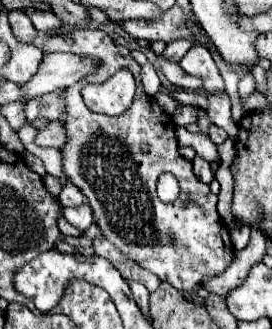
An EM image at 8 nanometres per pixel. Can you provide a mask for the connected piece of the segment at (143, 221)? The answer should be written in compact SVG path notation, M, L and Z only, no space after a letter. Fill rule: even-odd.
M65 28L65 32L45 38L43 50L93 56L103 62L97 72L67 90L65 128L69 142L63 148L65 174L87 196L103 236L139 266L179 290L193 292L207 278L221 274L233 262L235 248L225 222L217 214L217 196L209 190L209 184L197 180L191 162L179 154L175 122L145 94L139 78L141 66L135 58L123 58L115 42L103 30ZM121 68L127 68L137 84L131 108L119 116L89 110L81 96L83 86L105 82ZM141 144L149 144L149 154L139 150ZM163 172L171 172L179 182L179 198L175 202L161 202L157 196L155 186ZM187 200L191 200L191 204L185 204Z

